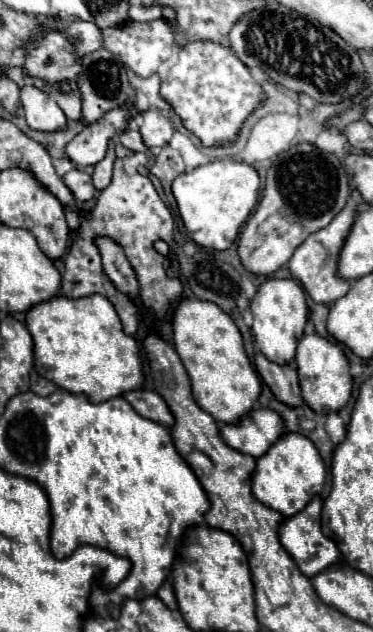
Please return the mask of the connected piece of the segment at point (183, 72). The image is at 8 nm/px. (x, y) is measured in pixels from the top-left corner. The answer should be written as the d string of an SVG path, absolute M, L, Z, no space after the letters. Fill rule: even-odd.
M200 39L180 49L178 63L160 85L160 97L170 103L174 113L182 119L182 125L194 133L204 147L218 147L238 137L244 121L266 99L266 93L228 47Z

